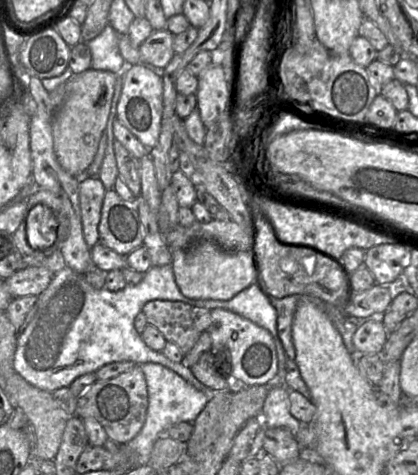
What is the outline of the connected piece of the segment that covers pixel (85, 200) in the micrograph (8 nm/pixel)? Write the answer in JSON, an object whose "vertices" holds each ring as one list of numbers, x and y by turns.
{"vertices":[[85,173,84,175,78,175,77,177,81,179,79,185,79,203,81,209,83,236,88,247,92,248,94,245,99,243,98,225,104,195,107,189,98,176,89,176,87,173]]}

